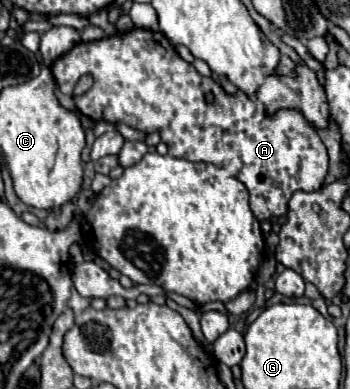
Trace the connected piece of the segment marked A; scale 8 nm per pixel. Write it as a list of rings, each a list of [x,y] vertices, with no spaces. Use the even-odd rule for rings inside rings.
[[[132,29],[128,33],[118,33],[114,37],[108,37],[108,39],[100,39],[100,41],[94,41],[94,43],[78,43],[76,47],[72,47],[72,51],[68,51],[66,55],[62,55],[56,63],[52,63],[52,75],[58,83],[58,87],[62,89],[62,93],[66,95],[72,95],[72,89],[76,85],[76,81],[82,77],[82,75],[92,75],[94,79],[94,85],[88,93],[80,95],[80,97],[74,97],[76,101],[76,107],[82,115],[94,119],[94,121],[108,121],[108,123],[126,123],[142,133],[160,133],[162,141],[168,145],[168,153],[172,157],[182,157],[182,159],[188,159],[188,161],[204,161],[204,163],[212,163],[212,165],[218,165],[218,167],[224,167],[232,177],[236,177],[238,181],[242,181],[250,193],[250,207],[252,207],[252,213],[256,215],[256,219],[270,219],[272,215],[280,217],[288,211],[288,201],[292,197],[292,193],[296,191],[318,191],[324,183],[324,177],[326,177],[326,169],[328,169],[328,155],[326,155],[326,147],[324,143],[320,141],[316,129],[312,129],[306,119],[298,113],[298,111],[278,111],[274,117],[268,117],[264,115],[264,109],[260,107],[260,103],[256,101],[250,101],[242,91],[238,91],[236,95],[228,95],[220,85],[216,85],[210,77],[202,77],[194,65],[186,63],[174,49],[174,45],[160,33],[160,31],[148,31],[148,29]],[[206,93],[212,93],[214,95],[214,101],[206,101]]]

